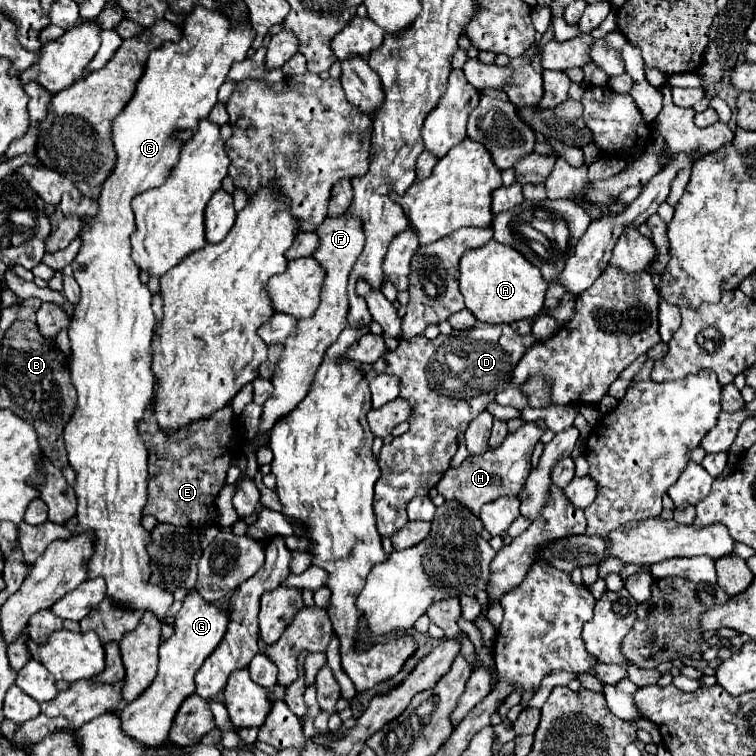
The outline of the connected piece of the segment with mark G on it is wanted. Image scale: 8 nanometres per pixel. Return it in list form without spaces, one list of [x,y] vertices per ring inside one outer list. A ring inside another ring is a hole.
[[[191,591],[187,595],[183,607],[177,611],[175,633],[159,647],[159,669],[155,681],[143,695],[139,695],[131,705],[125,705],[119,711],[121,731],[125,735],[129,735],[131,739],[139,741],[145,747],[159,747],[161,743],[167,741],[169,727],[173,725],[179,705],[189,695],[195,693],[195,673],[201,669],[203,661],[213,653],[213,649],[225,635],[227,619],[229,619],[227,611],[211,603],[205,603],[197,595],[197,591]]]

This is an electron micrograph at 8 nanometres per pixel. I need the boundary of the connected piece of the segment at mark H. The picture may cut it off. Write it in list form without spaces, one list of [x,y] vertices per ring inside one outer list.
[[[523,423],[515,433],[505,437],[505,443],[497,447],[497,451],[487,451],[485,455],[479,455],[479,457],[467,457],[459,467],[455,469],[449,467],[445,475],[441,477],[437,491],[447,501],[453,499],[453,501],[465,503],[465,507],[469,507],[475,515],[479,515],[485,503],[497,497],[517,495],[527,481],[527,475],[531,471],[531,453],[543,433],[545,429],[539,427],[537,423]]]

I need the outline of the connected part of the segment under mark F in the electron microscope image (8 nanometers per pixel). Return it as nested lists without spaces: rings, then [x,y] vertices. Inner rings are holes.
[[[339,215],[339,217],[327,217],[325,223],[317,227],[317,237],[319,237],[319,247],[313,253],[313,259],[321,265],[325,271],[325,279],[321,283],[321,293],[319,293],[319,307],[309,319],[299,319],[293,335],[289,335],[283,343],[283,353],[281,359],[273,371],[271,383],[273,383],[273,393],[263,405],[261,413],[261,423],[257,431],[257,441],[261,445],[267,445],[265,435],[273,429],[273,425],[289,415],[303,399],[305,393],[309,391],[309,385],[317,373],[317,367],[321,365],[321,359],[325,355],[325,349],[329,343],[335,343],[339,333],[345,329],[347,323],[347,277],[351,273],[353,263],[363,251],[363,231],[361,231],[361,221],[359,217],[353,215]]]

